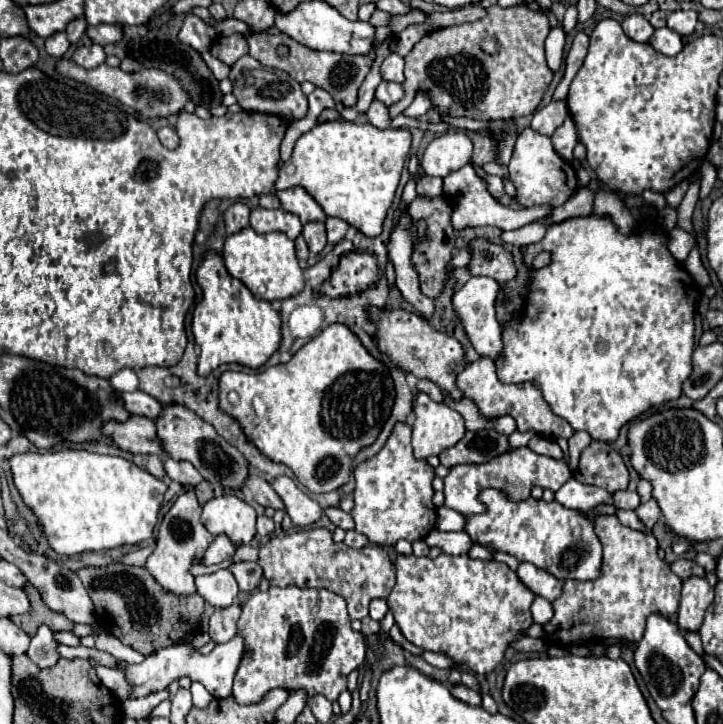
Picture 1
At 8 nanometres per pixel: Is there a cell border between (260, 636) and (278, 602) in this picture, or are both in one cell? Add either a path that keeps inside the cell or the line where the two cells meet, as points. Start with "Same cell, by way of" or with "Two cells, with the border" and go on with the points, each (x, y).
Same cell, by way of (272, 619)

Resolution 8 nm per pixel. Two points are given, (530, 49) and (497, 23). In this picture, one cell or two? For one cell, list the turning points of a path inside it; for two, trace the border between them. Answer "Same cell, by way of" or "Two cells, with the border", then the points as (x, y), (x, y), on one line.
Same cell, by way of (529, 45)

